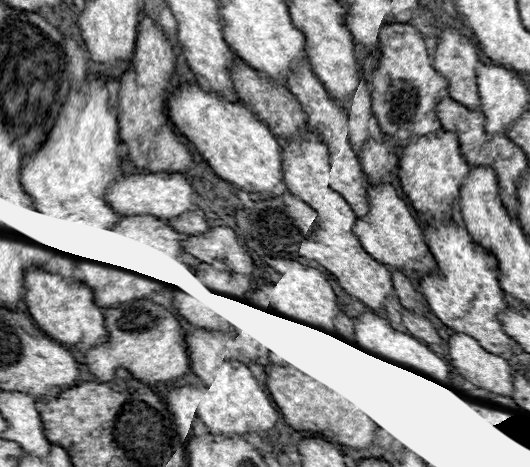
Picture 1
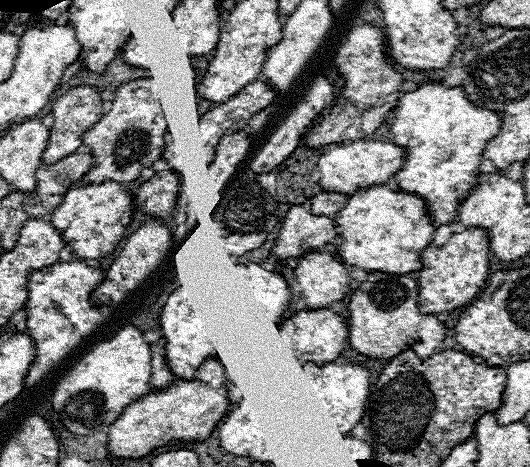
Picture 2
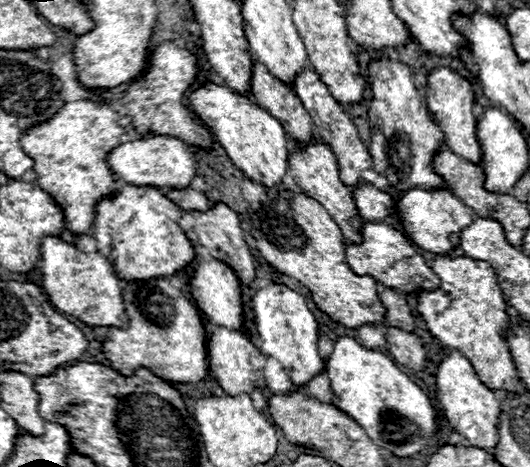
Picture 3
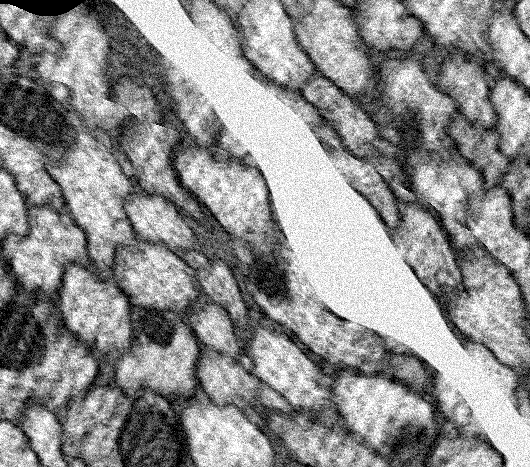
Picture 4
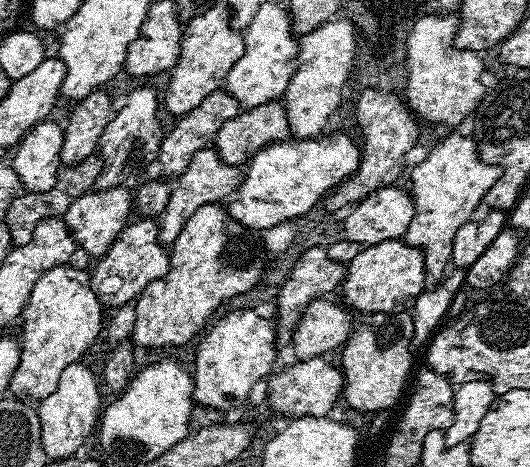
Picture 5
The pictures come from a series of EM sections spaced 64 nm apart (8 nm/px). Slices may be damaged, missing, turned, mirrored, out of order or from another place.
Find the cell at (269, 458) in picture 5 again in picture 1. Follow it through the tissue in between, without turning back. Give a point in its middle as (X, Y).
(225, 395)

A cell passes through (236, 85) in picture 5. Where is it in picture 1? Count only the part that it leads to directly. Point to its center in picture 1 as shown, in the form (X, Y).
(254, 21)

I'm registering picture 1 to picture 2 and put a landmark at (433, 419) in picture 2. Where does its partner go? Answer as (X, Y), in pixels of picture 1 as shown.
(114, 453)

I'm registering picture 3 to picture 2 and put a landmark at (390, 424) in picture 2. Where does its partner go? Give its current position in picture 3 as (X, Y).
(173, 450)

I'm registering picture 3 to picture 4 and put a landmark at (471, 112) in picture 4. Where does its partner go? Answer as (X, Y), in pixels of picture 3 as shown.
(460, 151)

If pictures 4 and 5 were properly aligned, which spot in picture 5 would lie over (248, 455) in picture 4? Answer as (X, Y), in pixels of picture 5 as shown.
(290, 462)

